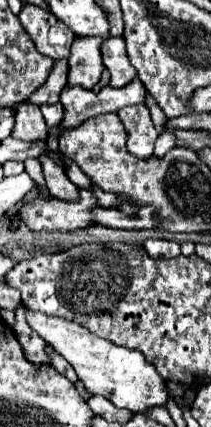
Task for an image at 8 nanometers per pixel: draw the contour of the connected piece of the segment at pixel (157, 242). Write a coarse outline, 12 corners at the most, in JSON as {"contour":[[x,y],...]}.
{"contour":[[148,239],[144,249],[152,259],[180,255],[180,245],[166,239]]}

